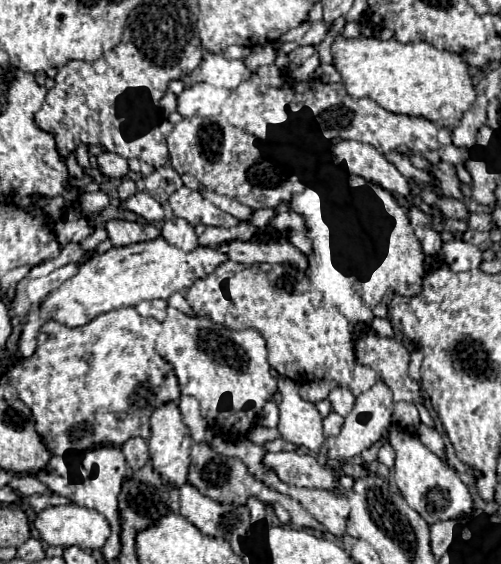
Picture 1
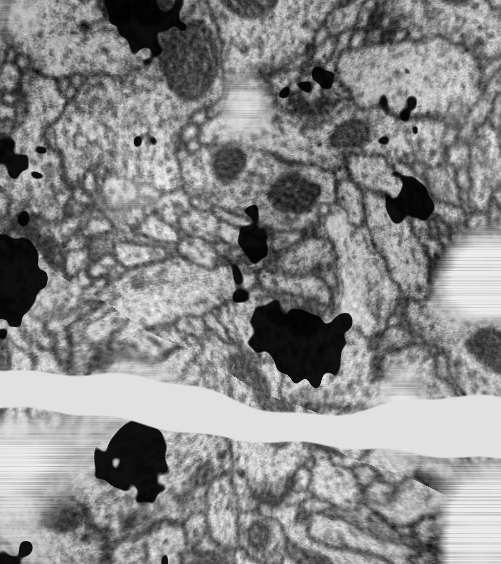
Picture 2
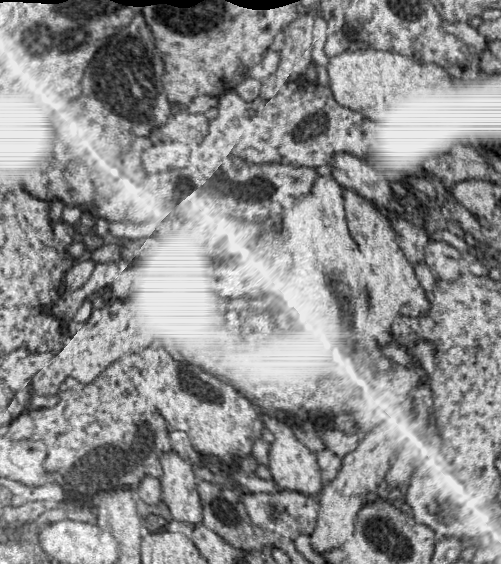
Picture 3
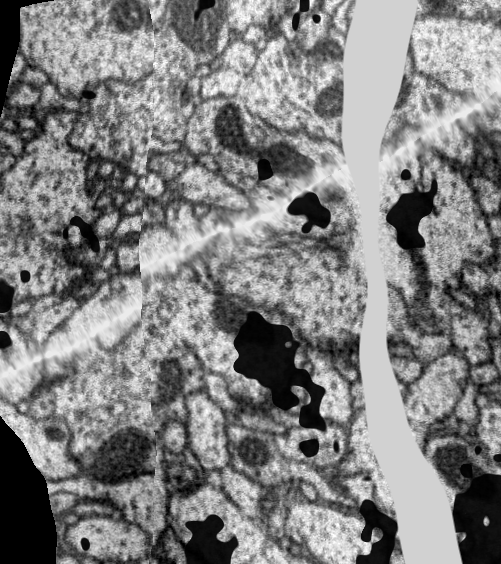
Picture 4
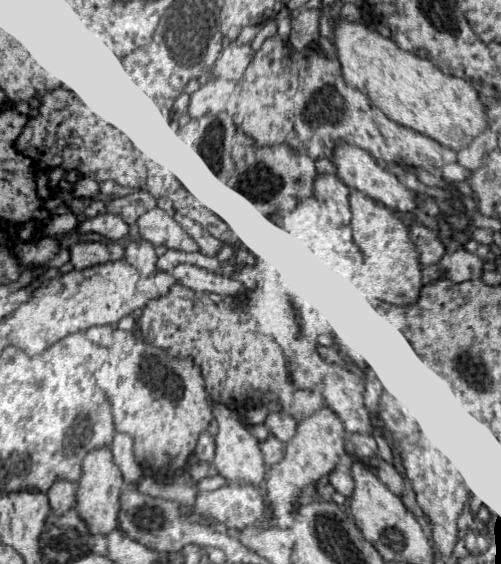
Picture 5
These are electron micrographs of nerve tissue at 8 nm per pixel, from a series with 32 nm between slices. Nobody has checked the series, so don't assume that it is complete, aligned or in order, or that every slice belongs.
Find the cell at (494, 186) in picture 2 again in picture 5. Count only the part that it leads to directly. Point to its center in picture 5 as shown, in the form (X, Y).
(499, 181)

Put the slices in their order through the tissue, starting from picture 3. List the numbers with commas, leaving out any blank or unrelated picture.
3, 4, 5, 1, 2

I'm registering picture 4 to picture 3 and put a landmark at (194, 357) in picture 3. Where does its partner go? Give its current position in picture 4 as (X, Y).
(238, 290)

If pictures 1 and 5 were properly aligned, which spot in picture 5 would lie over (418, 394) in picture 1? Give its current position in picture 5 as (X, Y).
(378, 429)

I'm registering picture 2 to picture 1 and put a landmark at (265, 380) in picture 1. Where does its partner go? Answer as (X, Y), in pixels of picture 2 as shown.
(298, 448)

